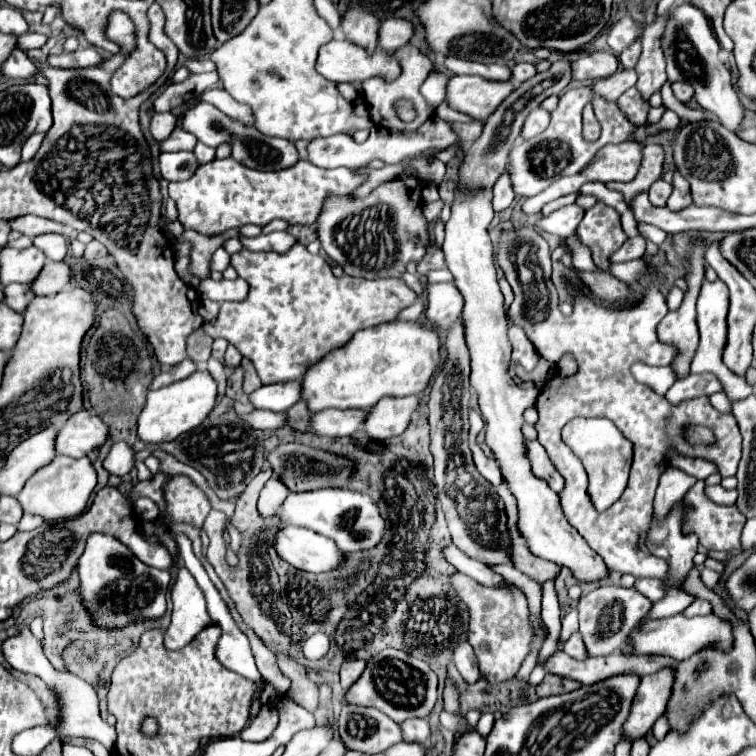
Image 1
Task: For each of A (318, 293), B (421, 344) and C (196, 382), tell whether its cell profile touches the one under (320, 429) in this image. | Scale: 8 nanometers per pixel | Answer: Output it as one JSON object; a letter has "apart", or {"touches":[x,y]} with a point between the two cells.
{"A":"apart","B":{"touches":[340,410]},"C":"apart"}

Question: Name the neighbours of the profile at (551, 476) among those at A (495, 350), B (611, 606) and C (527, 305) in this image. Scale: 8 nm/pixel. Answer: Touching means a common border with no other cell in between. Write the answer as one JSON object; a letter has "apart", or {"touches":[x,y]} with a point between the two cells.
{"A":{"touches":[535,474]},"B":"apart","C":{"touches":[553,464]}}

